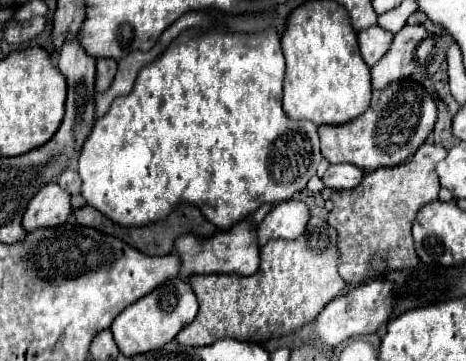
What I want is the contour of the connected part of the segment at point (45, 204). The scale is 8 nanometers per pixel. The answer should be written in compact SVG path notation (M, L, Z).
M47 183L39 193L29 201L23 213L23 229L31 231L37 227L55 227L65 223L71 213L69 193L63 193L57 183Z

